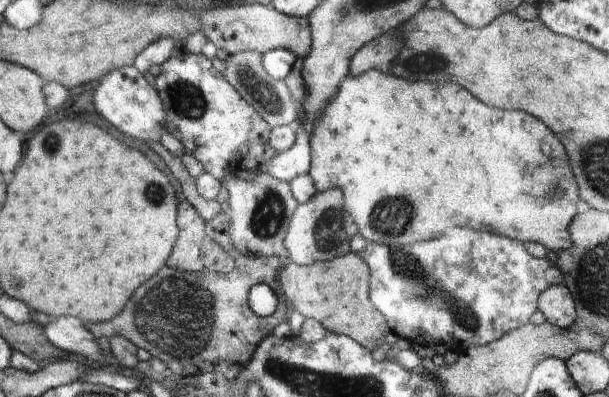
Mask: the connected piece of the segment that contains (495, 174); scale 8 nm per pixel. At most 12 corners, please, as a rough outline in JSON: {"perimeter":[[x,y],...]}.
{"perimeter":[[340,80],[309,138],[358,234],[572,248],[534,116],[458,84]]}

